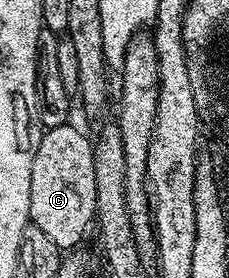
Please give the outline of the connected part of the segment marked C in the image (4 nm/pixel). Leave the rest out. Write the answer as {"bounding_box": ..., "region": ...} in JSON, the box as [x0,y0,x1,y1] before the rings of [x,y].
{"bounding_box":[29,123,96,251],"region":[[[69,123],[67,125],[59,125],[53,129],[44,129],[41,132],[36,142],[36,154],[34,155],[34,163],[30,167],[30,215],[29,222],[38,227],[38,231],[42,231],[61,249],[61,251],[72,251],[77,248],[76,245],[88,233],[88,225],[93,224],[96,216],[96,192],[94,191],[94,155],[92,154],[92,141],[80,129],[75,129],[75,124]]]}

